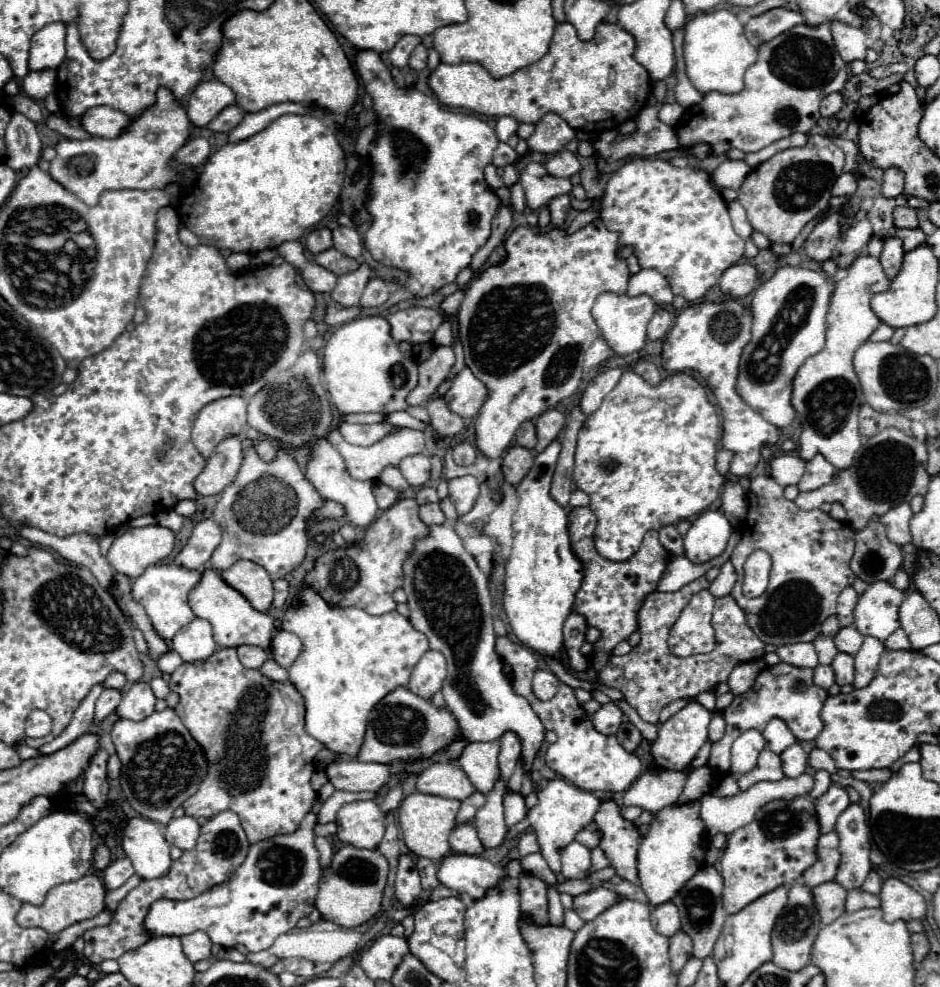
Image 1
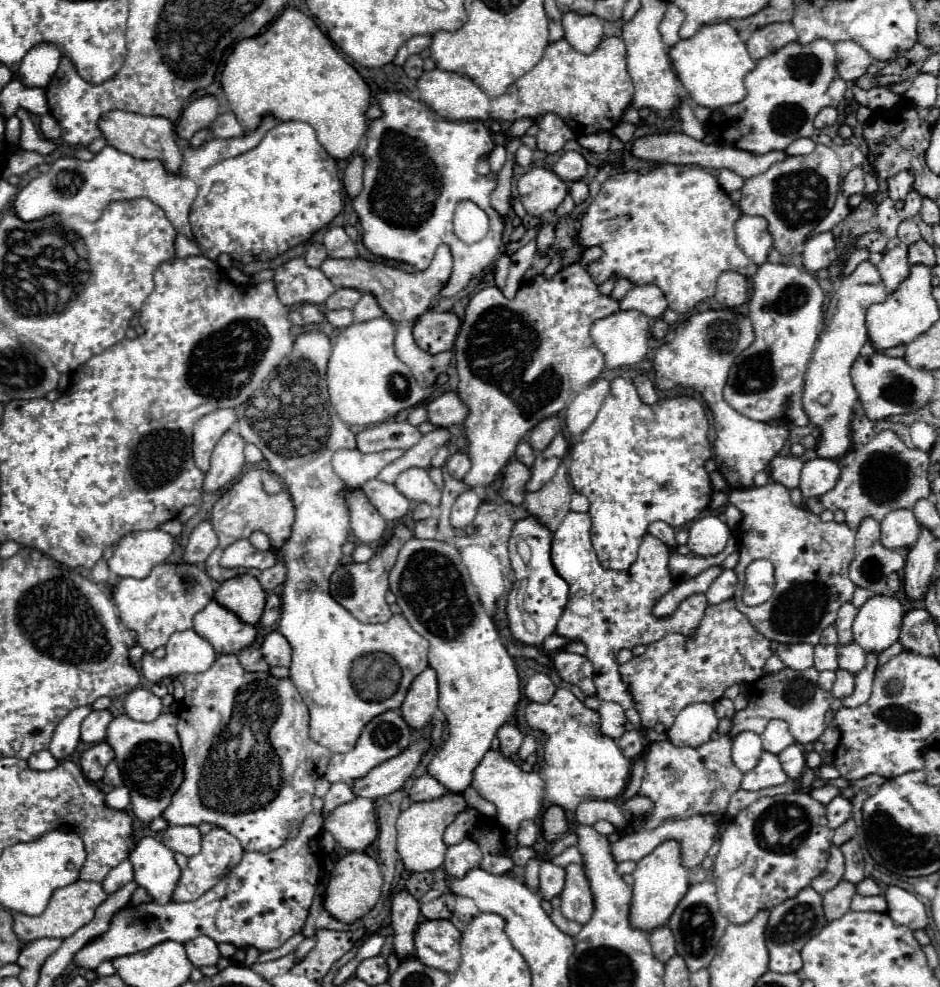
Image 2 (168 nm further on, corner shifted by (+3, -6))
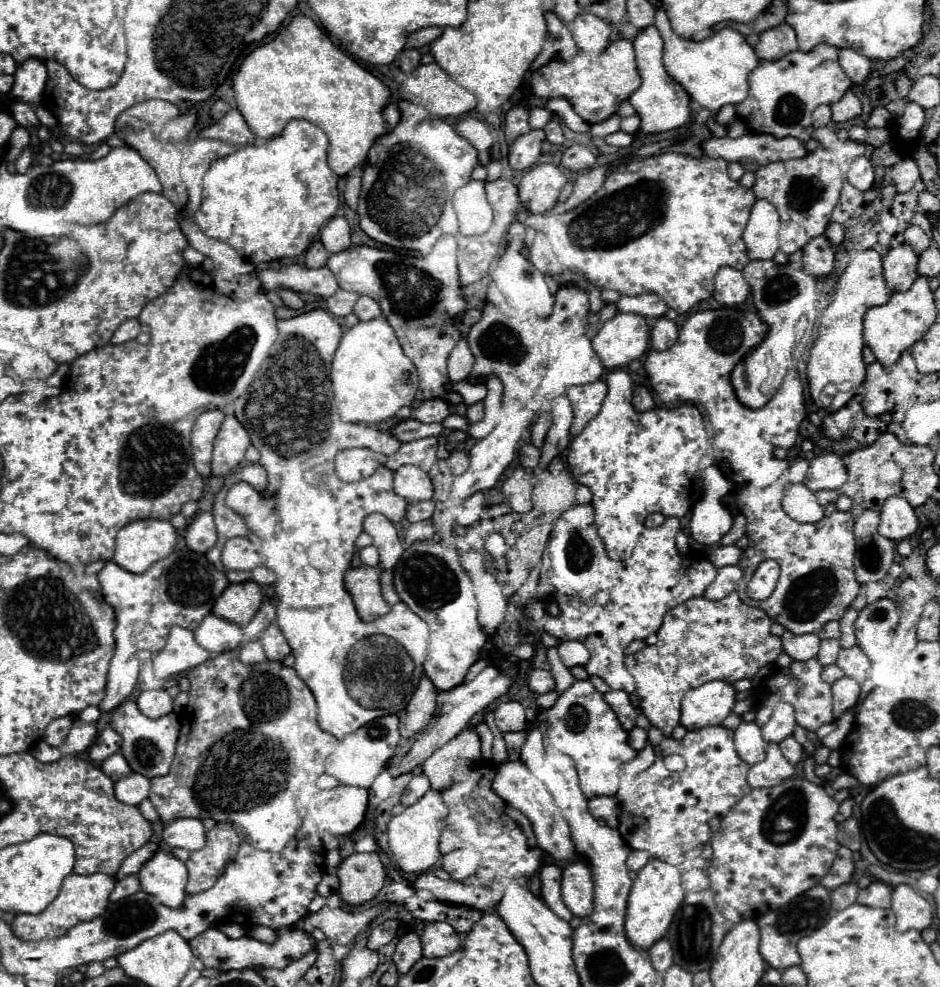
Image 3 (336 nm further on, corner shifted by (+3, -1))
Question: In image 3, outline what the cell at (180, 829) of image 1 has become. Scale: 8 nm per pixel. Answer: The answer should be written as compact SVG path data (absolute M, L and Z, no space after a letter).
M175 819L163 829L163 841L169 847L197 851L205 845L205 827L199 819Z

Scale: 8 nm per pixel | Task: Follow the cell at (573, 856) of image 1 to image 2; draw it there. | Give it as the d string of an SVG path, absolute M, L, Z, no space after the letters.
M569 864L565 868L565 888L561 892L561 912L567 920L587 924L593 914L593 896L589 890L589 880L579 864Z

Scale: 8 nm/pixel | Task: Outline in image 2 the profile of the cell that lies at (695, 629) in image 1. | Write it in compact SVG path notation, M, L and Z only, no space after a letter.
M569 512L567 518L559 524L559 528L553 532L553 544L551 544L553 568L557 568L557 574L569 584L569 598L583 598L587 604L591 604L591 612L587 616L579 616L567 606L559 618L555 634L567 640L577 640L585 644L587 658L591 660L593 670L595 670L593 682L597 688L597 696L601 700L617 702L625 708L629 722L637 728L637 732L643 738L643 746L647 748L651 740L643 734L643 726L635 710L629 684L621 680L621 674L617 670L619 664L615 656L623 648L633 648L636 645L649 646L668 633L691 634L695 632L695 628L699 626L705 614L707 598L703 594L693 594L677 606L675 614L667 618L656 618L652 612L654 604L675 586L675 580L667 566L669 556L671 556L669 546L657 540L655 536L645 534L639 546L639 556L635 564L625 572L615 572L599 564L597 554L591 546L589 528L591 528L591 518L587 514Z

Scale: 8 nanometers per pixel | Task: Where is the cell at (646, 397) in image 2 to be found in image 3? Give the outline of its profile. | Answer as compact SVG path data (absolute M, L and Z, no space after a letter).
M643 385L635 387L635 391L633 391L633 405L637 407L637 411L647 411L647 409L655 407L655 401L653 401L653 397L651 397L647 387L643 387Z

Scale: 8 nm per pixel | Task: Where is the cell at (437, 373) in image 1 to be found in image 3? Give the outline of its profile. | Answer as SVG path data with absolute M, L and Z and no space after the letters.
M461 339L455 347L455 351L451 353L451 365L449 365L449 379L451 381L463 381L473 367L473 355L467 347L467 341Z

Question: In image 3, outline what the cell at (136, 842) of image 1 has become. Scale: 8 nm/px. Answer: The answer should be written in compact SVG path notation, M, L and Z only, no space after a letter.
M157 847L153 857L143 863L137 877L145 893L157 897L167 907L181 907L185 899L187 867L169 849Z

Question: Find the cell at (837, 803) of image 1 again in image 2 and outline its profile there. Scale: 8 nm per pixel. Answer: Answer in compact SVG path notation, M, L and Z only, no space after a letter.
M843 796L833 798L827 804L827 820L829 820L829 828L835 830L837 826L841 826L843 822L847 822L851 818L851 802Z

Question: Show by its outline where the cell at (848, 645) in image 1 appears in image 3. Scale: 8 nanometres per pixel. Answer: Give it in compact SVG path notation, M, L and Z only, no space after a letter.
M849 647L849 649L841 649L839 651L837 665L841 667L841 671L847 677L853 677L855 681L863 683L867 671L871 667L871 661L869 661L869 657L859 647Z

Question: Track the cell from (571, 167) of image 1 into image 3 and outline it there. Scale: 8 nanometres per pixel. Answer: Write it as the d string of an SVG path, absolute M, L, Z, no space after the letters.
M571 145L563 151L561 165L571 171L587 171L595 165L595 155L583 145Z

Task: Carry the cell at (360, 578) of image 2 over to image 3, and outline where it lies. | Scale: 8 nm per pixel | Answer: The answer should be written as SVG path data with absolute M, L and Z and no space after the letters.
M365 565L351 567L345 573L343 581L363 621L373 621L391 609L391 605L383 599L383 593L381 593L377 567L365 567Z

